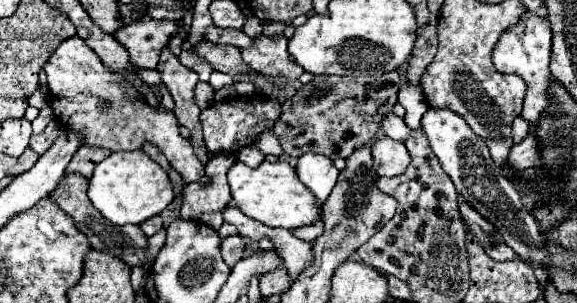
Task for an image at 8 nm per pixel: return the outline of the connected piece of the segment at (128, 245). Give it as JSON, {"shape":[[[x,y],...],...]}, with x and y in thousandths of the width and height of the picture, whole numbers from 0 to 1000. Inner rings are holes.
{"shape":[[[116,578],[102,597],[102,617],[88,637],[88,650],[99,663],[99,677],[109,696],[116,696],[116,710],[123,710],[130,723],[137,762],[154,776],[161,822],[189,835],[189,842],[210,855],[213,868],[220,868],[224,881],[248,881],[255,868],[255,795],[258,795],[258,782],[244,762],[244,749],[206,749],[206,743],[185,736],[172,710],[172,696],[158,677],[158,663],[151,650],[151,617],[154,617],[154,604],[140,578]]]}

